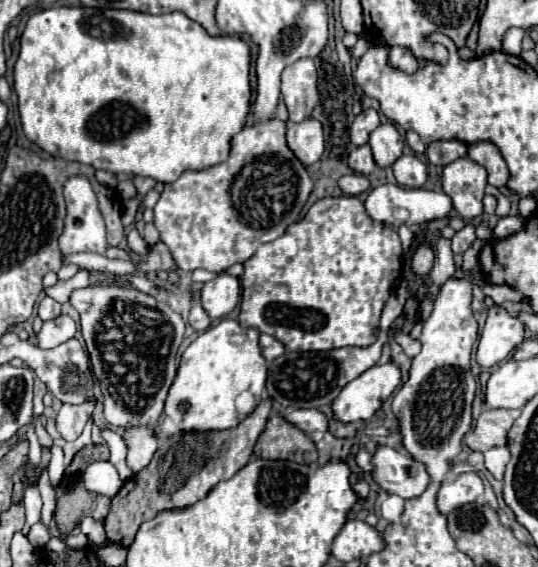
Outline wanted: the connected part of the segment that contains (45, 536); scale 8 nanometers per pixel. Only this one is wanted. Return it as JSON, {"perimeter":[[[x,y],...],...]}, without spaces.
{"perimeter":[[[41,521],[31,527],[31,531],[29,531],[29,543],[31,543],[33,547],[45,547],[49,539],[51,539],[49,529],[47,529]]]}

